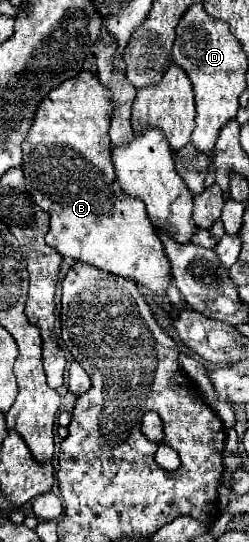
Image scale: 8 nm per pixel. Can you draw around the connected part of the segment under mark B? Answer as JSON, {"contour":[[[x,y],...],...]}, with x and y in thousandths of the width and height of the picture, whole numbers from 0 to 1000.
{"contour":[[[333,129],[301,144],[245,151],[149,196],[124,236],[92,258],[92,303],[76,310],[100,321],[100,343],[116,343],[133,369],[205,399],[197,428],[181,435],[181,446],[205,458],[221,458],[245,472],[277,472],[446,506],[542,517],[590,528],[614,542],[655,546],[687,524],[679,480],[663,476],[655,454],[639,450],[622,417],[582,395],[582,376],[558,365],[502,358],[462,328],[446,303],[446,258],[430,247],[446,214],[446,173],[365,133]]]}

